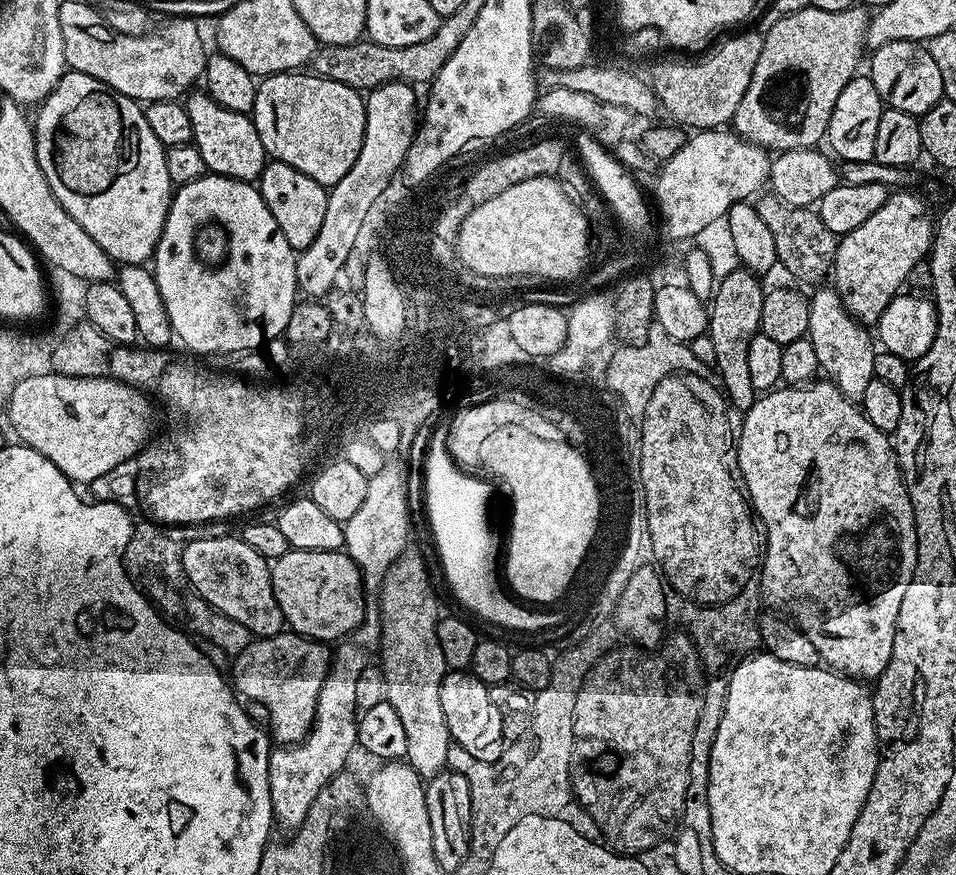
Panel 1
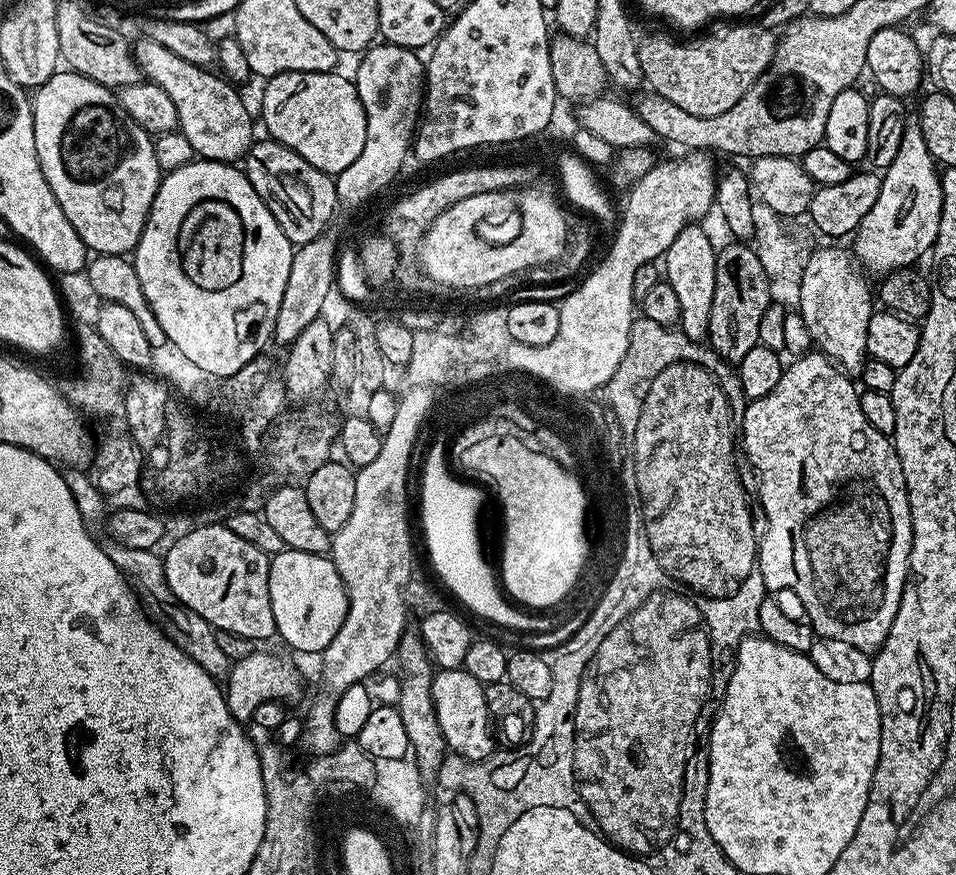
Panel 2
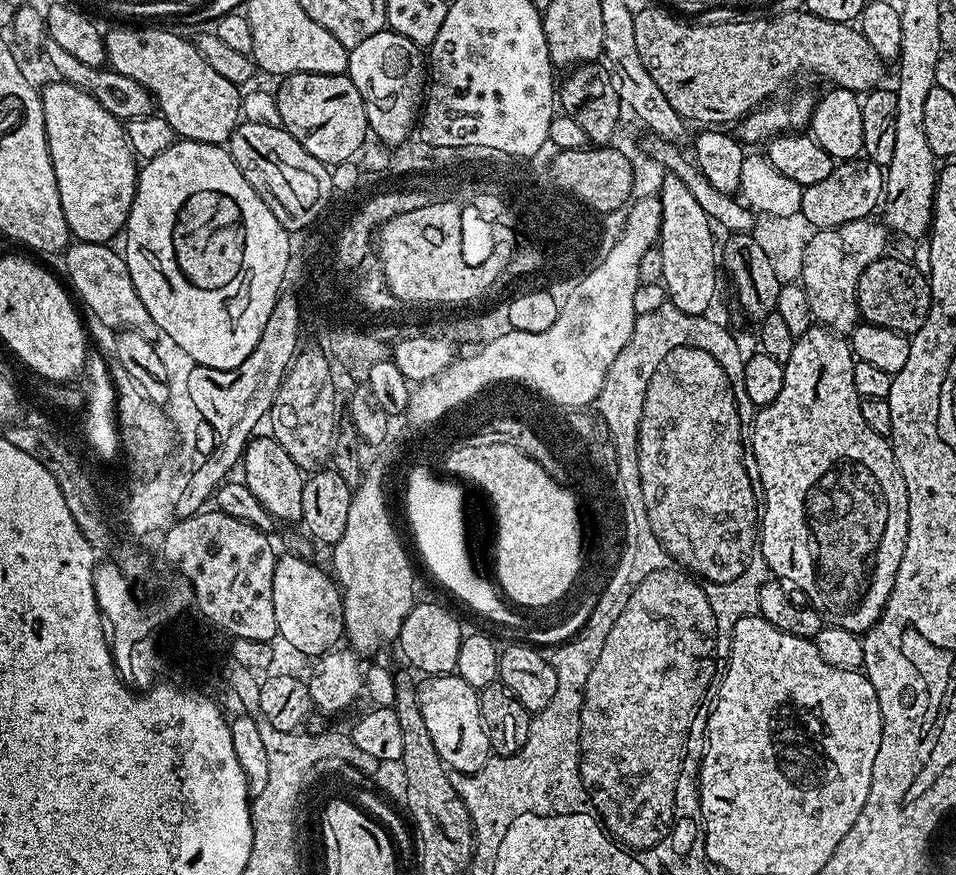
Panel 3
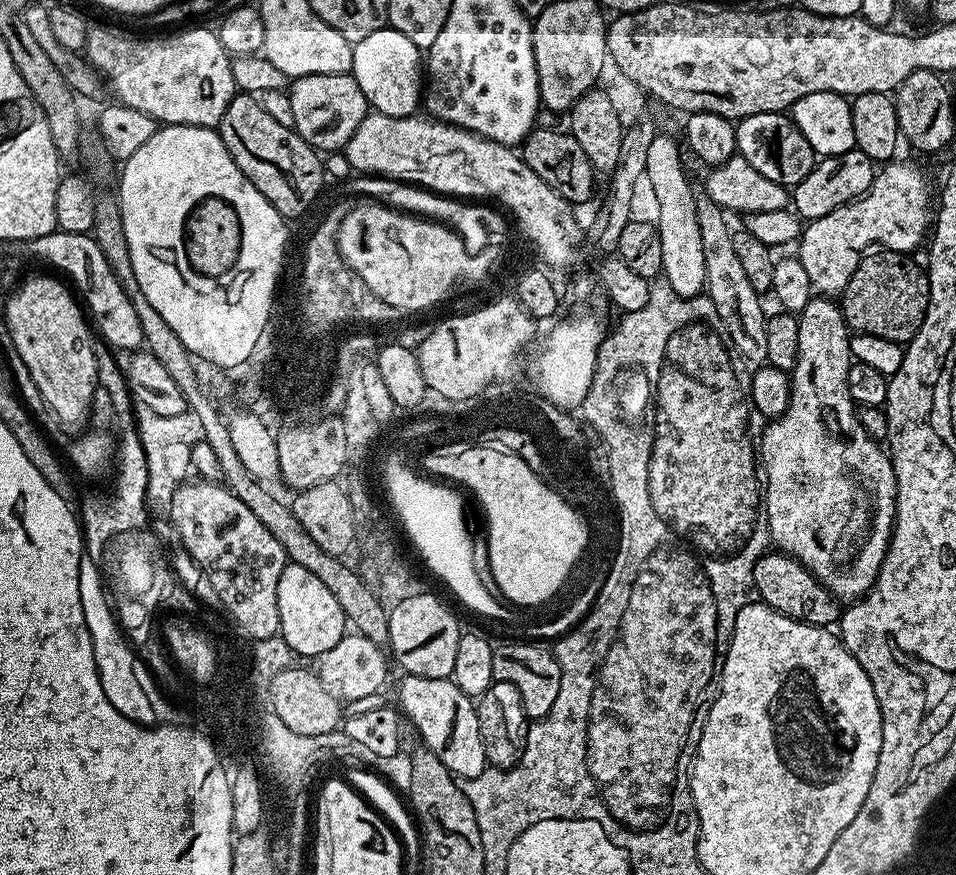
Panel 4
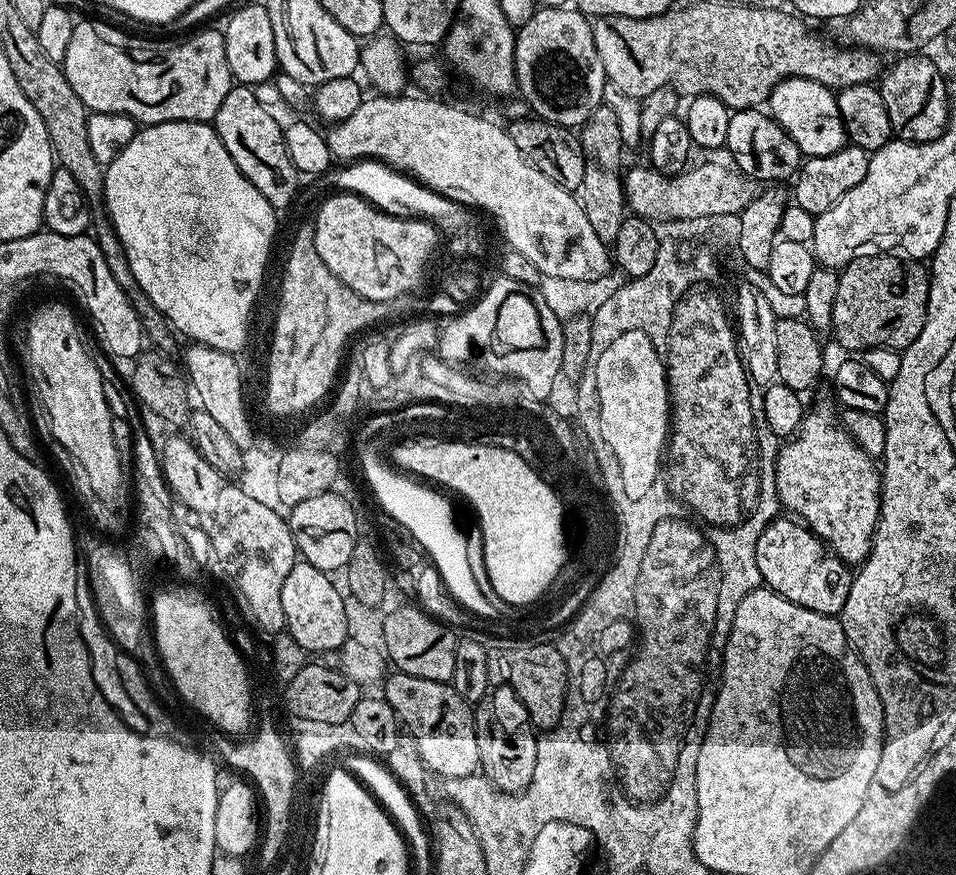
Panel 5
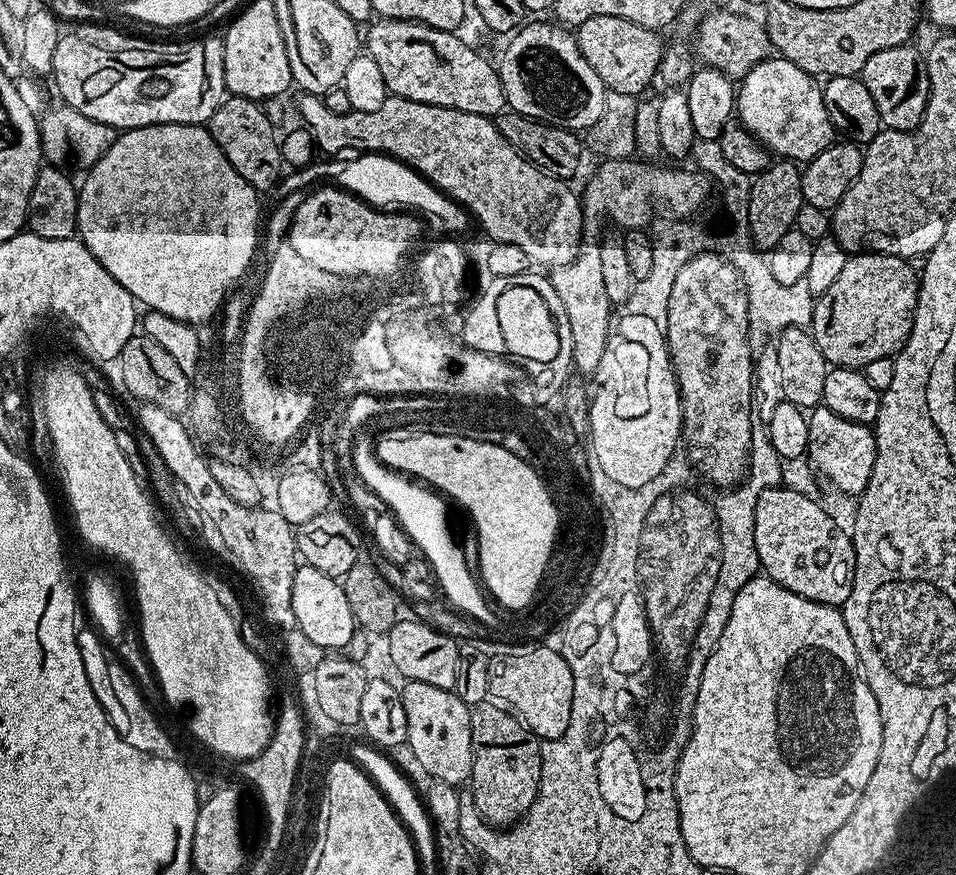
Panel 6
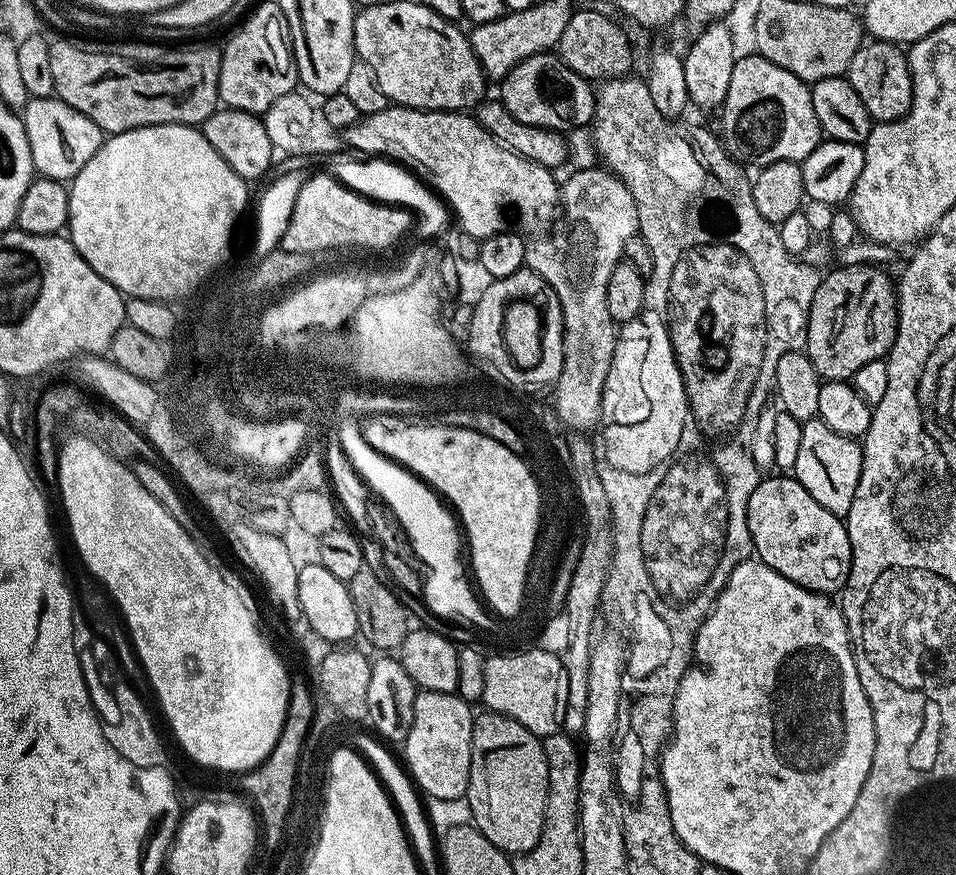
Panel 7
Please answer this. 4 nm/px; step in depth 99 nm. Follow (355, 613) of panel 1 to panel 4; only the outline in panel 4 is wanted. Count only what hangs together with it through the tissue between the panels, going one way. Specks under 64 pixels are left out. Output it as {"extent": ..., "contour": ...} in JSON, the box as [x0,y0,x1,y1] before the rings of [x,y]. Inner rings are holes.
{"extent":[278,563,346,658],"contour":[[[285,563],[282,578],[278,578],[279,635],[284,637],[290,650],[297,656],[321,658],[345,636],[346,621],[342,606],[338,604],[329,587],[305,567]]]}

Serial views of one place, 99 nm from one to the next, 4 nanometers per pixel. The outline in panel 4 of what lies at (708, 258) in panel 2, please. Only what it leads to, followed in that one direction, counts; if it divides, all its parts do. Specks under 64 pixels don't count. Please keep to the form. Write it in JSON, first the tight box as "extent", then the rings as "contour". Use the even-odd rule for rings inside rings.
{"extent":[646,134,706,296],"contour":[[[658,134],[646,154],[646,168],[660,205],[657,228],[662,243],[663,279],[668,279],[665,280],[667,287],[680,296],[699,296],[705,291],[706,263],[697,218],[696,195],[693,183],[688,182],[682,154],[675,140]]]}

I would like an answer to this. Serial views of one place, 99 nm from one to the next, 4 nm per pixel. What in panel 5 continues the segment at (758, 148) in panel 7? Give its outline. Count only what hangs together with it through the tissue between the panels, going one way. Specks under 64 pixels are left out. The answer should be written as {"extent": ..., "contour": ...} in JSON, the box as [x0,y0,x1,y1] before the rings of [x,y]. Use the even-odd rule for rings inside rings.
{"extent":[766,76,845,157],"contour":[[[791,76],[772,89],[772,95],[768,97],[766,104],[771,117],[797,143],[798,150],[805,157],[834,154],[845,147],[844,123],[838,114],[838,102],[833,89],[813,80]]]}

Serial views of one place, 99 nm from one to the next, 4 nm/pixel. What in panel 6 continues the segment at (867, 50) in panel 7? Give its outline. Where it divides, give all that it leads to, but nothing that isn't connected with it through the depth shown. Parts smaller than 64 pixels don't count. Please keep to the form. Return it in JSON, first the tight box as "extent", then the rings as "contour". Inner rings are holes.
{"extent":[859,43,930,132],"contour":[[[911,43],[899,44],[890,46],[890,50],[878,50],[878,54],[870,54],[859,75],[860,81],[874,98],[874,106],[878,106],[881,125],[894,132],[909,132],[920,125],[930,94],[925,53],[912,47]]]}

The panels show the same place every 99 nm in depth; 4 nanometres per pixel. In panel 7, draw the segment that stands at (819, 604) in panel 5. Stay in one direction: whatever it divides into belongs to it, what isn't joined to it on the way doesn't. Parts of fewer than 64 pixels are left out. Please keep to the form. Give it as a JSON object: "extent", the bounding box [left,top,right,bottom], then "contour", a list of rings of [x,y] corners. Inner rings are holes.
{"extent":[746,475,852,593],"contour":[[[765,475],[750,494],[746,518],[755,555],[770,570],[778,570],[782,578],[790,578],[790,582],[811,592],[843,593],[852,565],[848,525],[841,517],[830,514],[826,506],[814,502],[810,490],[799,484],[795,475]]]}

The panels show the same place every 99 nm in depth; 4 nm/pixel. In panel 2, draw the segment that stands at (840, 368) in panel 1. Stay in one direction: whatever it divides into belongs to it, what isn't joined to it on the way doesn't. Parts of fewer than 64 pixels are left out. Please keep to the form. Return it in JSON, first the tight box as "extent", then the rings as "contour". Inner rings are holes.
{"extent":[798,248,874,378],"contour":[[[820,248],[808,261],[803,261],[802,267],[798,311],[810,330],[813,345],[829,356],[836,367],[853,378],[859,377],[864,361],[869,359],[866,329],[874,311],[874,296],[868,293],[865,273],[858,267],[853,253],[840,248]]]}

